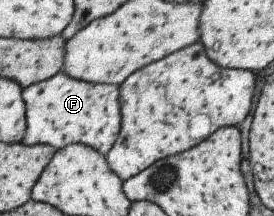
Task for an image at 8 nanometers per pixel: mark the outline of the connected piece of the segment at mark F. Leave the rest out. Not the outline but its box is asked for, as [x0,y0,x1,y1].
[21,72,121,157]

